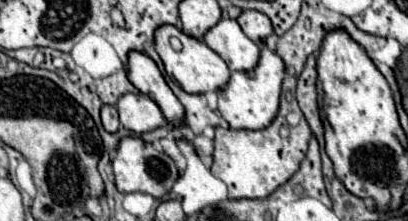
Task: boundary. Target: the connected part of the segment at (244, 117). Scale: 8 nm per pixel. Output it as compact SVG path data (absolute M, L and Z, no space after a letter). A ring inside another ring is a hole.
M261 47L261 59L257 67L249 73L235 71L231 73L229 83L219 91L219 113L229 123L231 129L265 129L275 119L279 111L279 97L281 97L281 81L285 75L285 65L281 57L267 47Z

